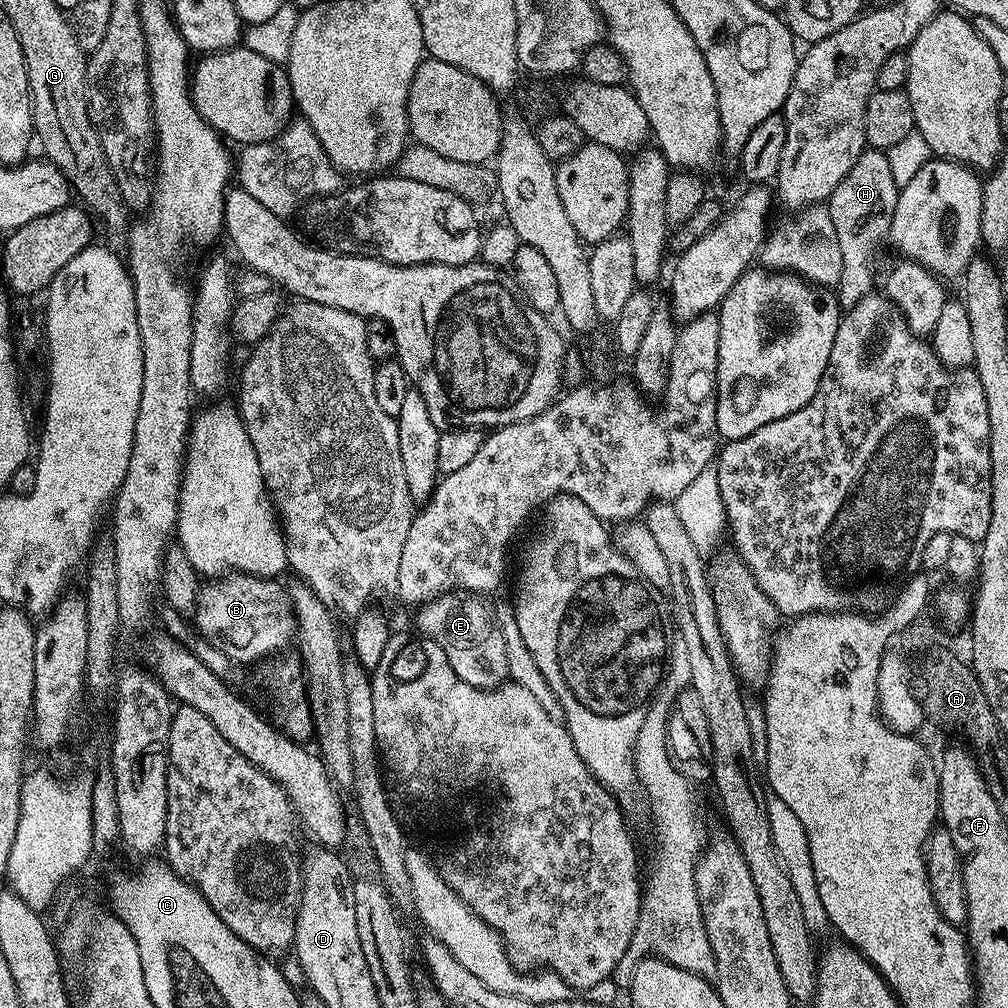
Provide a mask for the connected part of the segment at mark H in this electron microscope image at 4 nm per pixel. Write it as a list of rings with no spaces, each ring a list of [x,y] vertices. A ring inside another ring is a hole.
[[[866,150],[850,166],[850,174],[838,182],[836,189],[826,201],[830,218],[834,222],[834,230],[838,234],[838,247],[842,250],[842,268],[838,285],[838,299],[841,309],[853,308],[864,296],[873,291],[872,288],[872,251],[880,239],[889,235],[894,218],[894,210],[898,206],[901,185],[894,182],[894,173],[890,171],[890,162],[887,155],[880,150]]]

